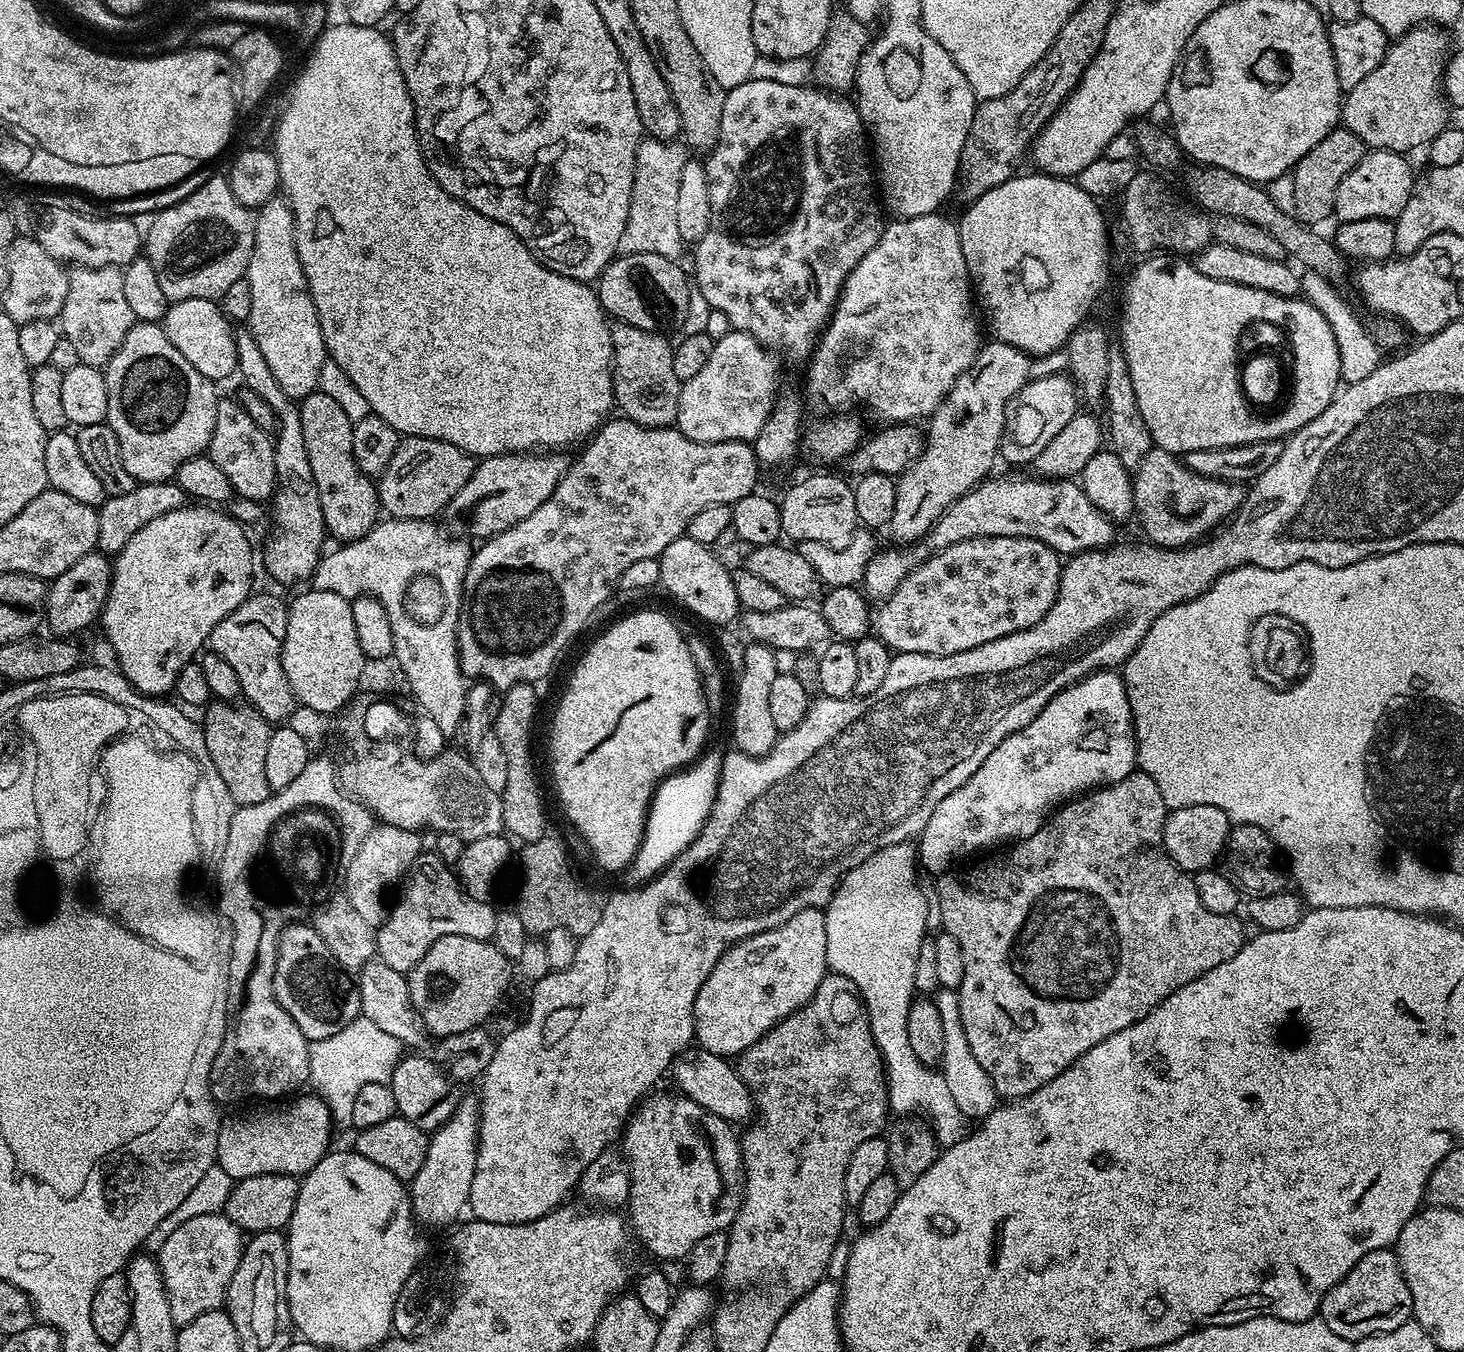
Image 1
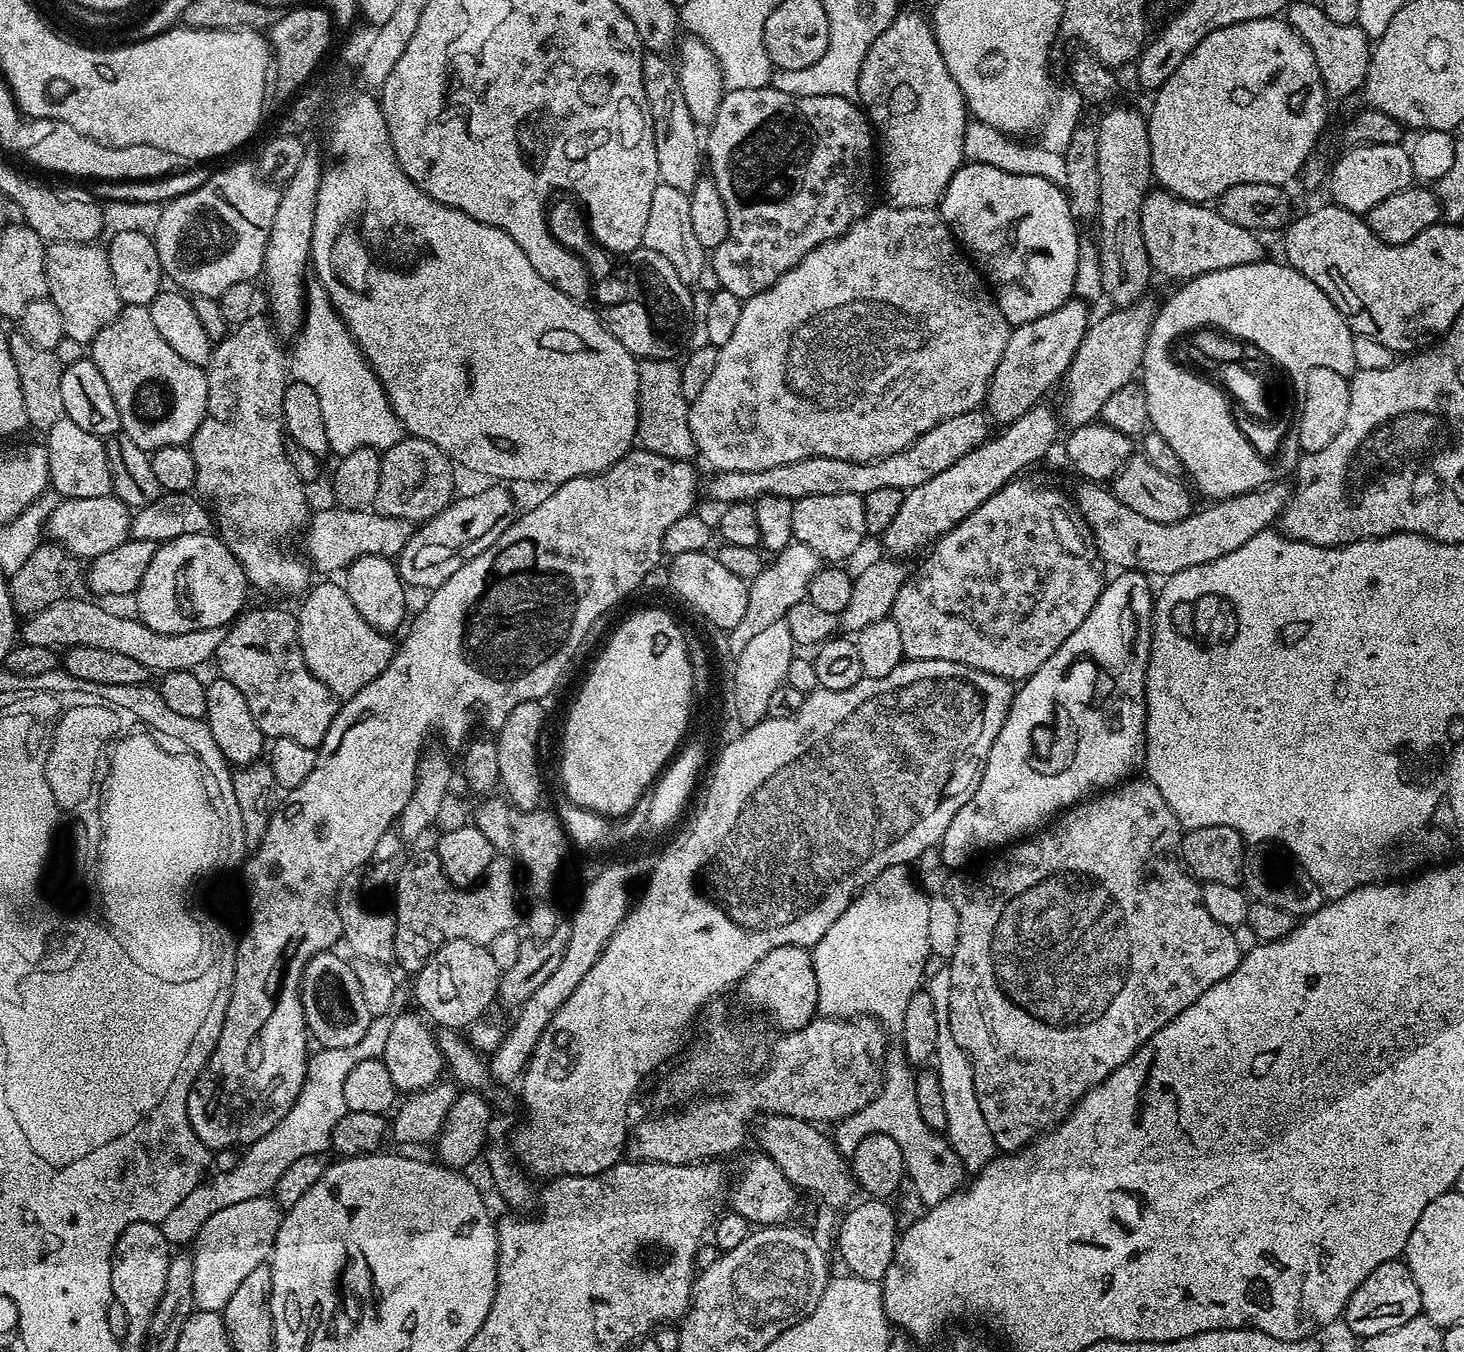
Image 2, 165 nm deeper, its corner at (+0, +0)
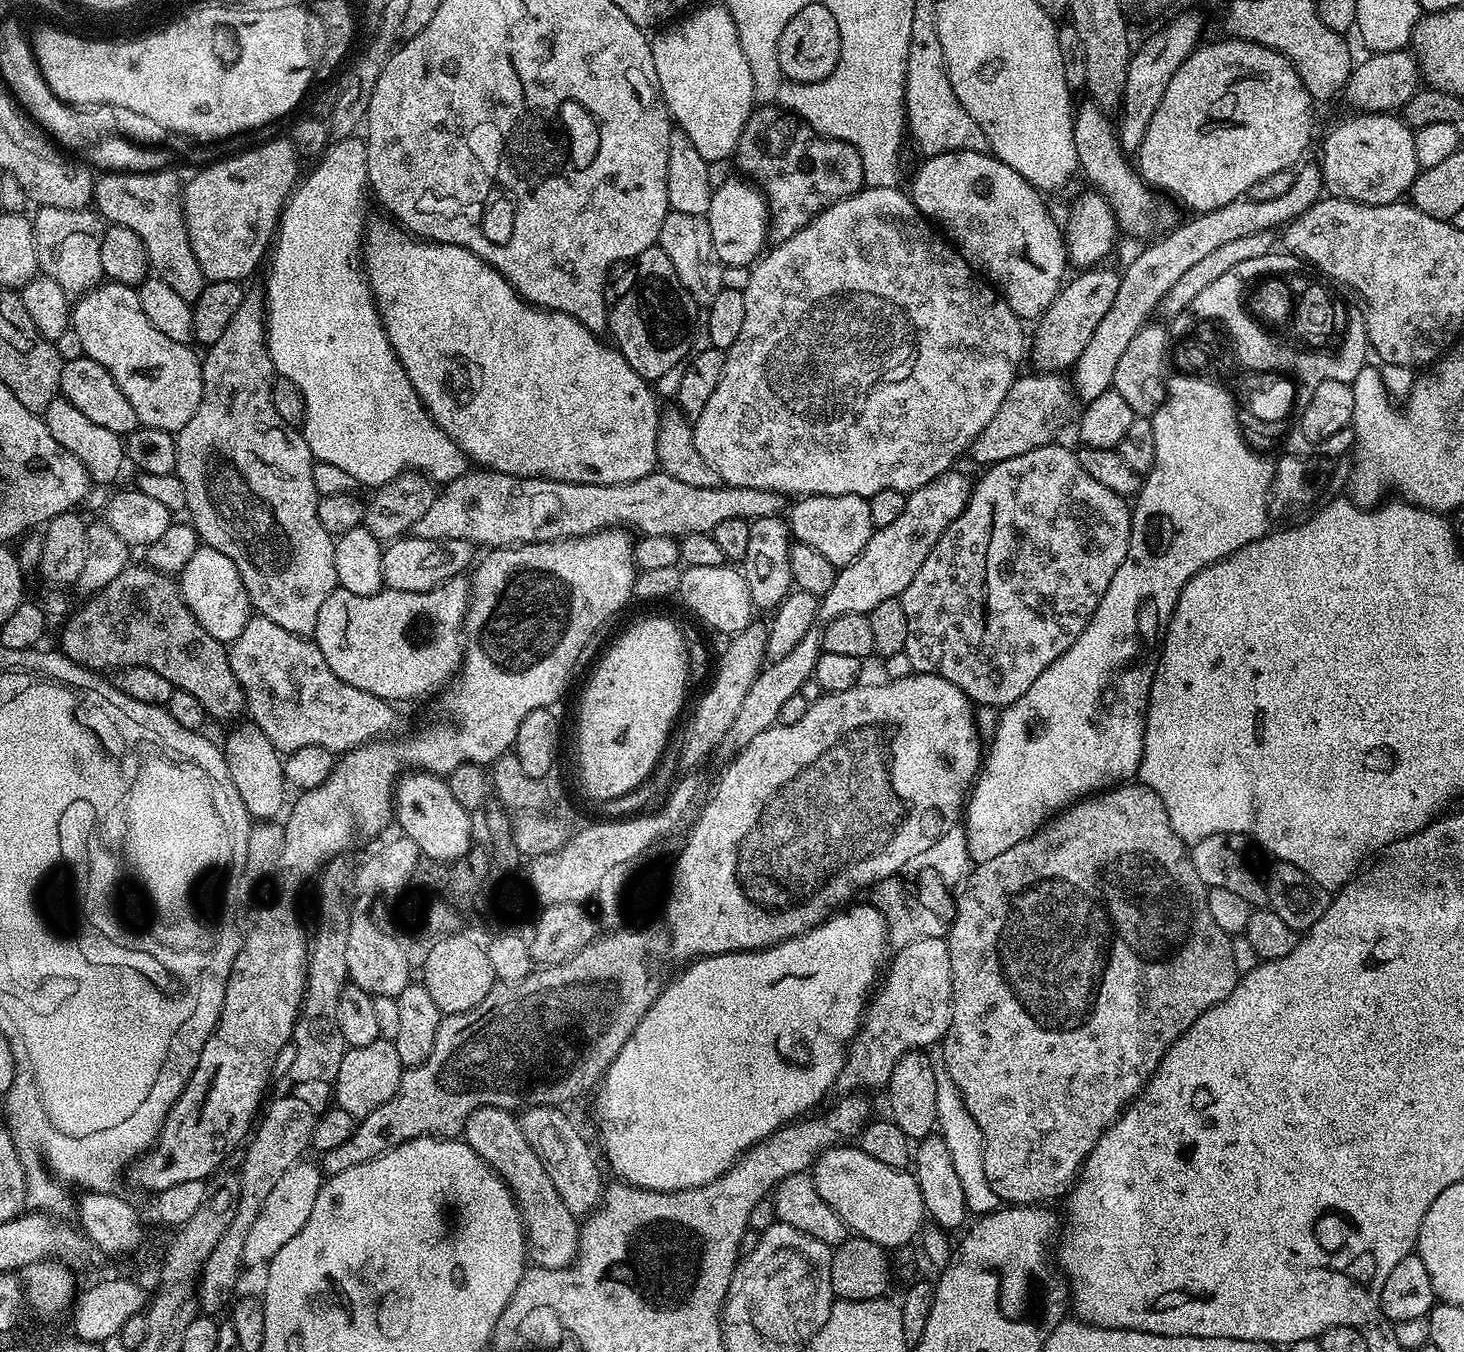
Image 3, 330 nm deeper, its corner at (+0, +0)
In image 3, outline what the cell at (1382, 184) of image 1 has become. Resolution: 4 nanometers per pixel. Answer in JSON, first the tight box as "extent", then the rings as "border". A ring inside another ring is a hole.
{"extent":[1318,114,1417,204],"border":[[[1352,114],[1349,120],[1341,122],[1337,128],[1332,128],[1328,132],[1328,137],[1324,140],[1324,153],[1318,157],[1321,172],[1324,173],[1325,189],[1333,196],[1340,196],[1344,200],[1357,200],[1360,204],[1395,204],[1401,199],[1400,196],[1409,191],[1417,174],[1416,159],[1414,158],[1414,131],[1404,123],[1403,119],[1396,114]]]}

